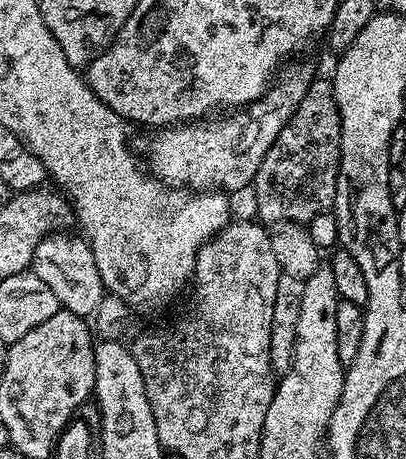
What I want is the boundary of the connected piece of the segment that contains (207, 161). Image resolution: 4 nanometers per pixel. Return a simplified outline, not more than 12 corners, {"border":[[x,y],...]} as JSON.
{"border":[[315,72],[262,99],[154,134],[148,170],[177,189],[252,184]]}

